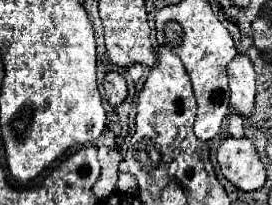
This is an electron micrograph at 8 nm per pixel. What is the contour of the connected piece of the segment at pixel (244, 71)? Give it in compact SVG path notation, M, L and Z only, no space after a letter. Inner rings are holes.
M237 54L227 66L229 90L231 90L231 108L239 110L241 116L249 116L253 110L255 98L255 70L247 54Z

